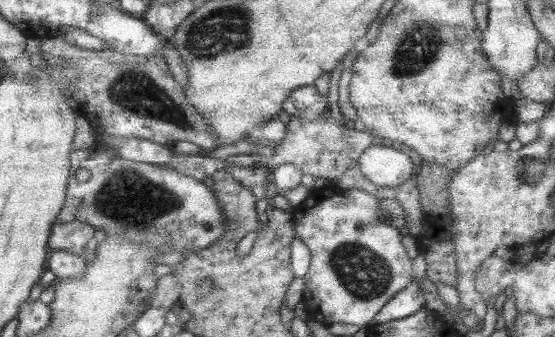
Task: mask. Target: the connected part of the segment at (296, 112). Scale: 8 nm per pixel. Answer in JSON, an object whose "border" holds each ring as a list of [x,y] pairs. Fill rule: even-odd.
{"border":[[[312,85],[293,90],[281,103],[281,110],[291,118],[315,120],[328,108],[327,98],[319,95]]]}

